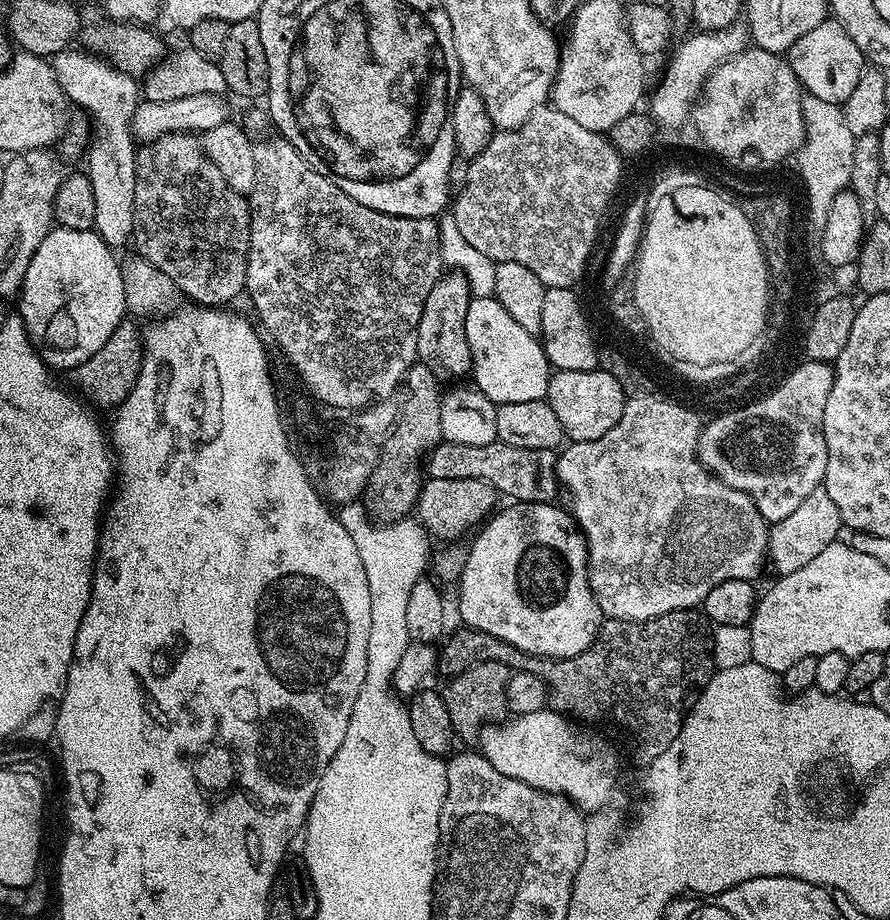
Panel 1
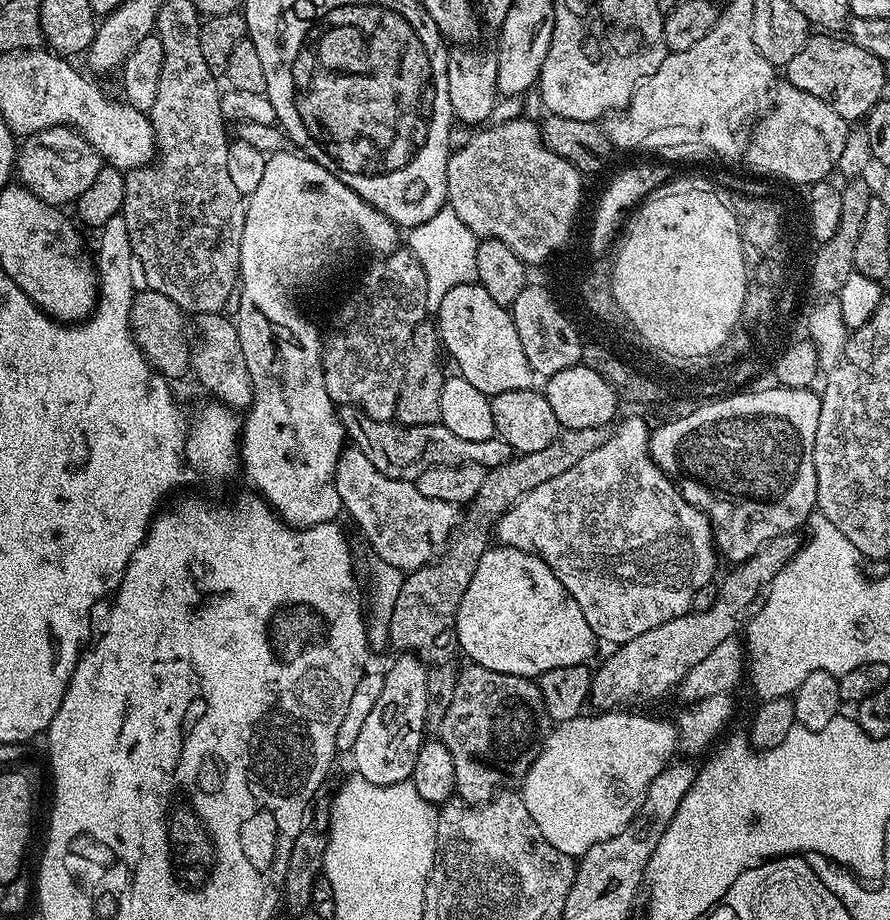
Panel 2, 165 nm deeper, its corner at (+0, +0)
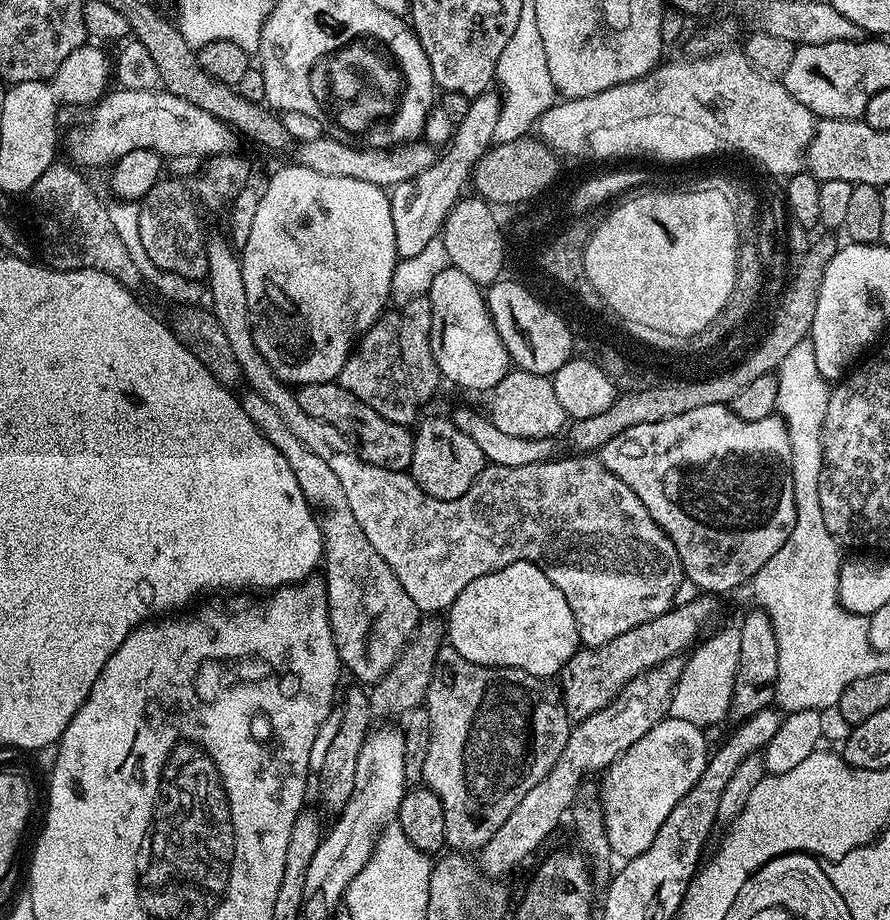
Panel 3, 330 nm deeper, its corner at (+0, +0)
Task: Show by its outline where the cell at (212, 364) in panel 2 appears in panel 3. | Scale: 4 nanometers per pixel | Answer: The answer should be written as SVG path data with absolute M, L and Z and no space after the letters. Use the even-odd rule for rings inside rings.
M251 390L245 393L239 401L242 410L246 410L246 418L250 418L266 442L286 458L309 505L324 511L324 517L321 515L318 520L324 539L322 579L328 592L328 621L340 663L361 680L357 680L361 685L376 684L392 669L396 659L404 653L404 647L416 635L416 627L422 619L421 610L414 606L402 582L394 578L394 570L390 570L386 558L374 550L370 538L366 538L362 526L358 526L358 518L354 518L354 510L350 510L350 501L334 470L288 429L282 414L278 414L266 398Z

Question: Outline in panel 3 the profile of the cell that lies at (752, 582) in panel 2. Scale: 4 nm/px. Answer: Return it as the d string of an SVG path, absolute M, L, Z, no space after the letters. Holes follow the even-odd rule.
M681 657L668 659L632 679L606 707L590 718L577 721L569 729L566 746L550 774L546 774L546 778L542 778L542 782L538 782L538 786L534 786L534 790L530 790L530 794L526 794L526 798L514 806L514 814L510 814L510 818L502 822L490 842L479 849L478 864L483 875L504 878L500 876L522 863L559 826L560 819L565 819L583 777L596 774L592 772L598 774L605 771L626 749L636 744L642 735L649 733L668 716L673 690L683 669L684 660Z

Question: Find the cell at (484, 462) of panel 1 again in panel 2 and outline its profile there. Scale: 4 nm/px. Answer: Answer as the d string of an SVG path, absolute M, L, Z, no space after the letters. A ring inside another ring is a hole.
M349 404L343 405L338 412L345 437L366 458L370 458L370 466L391 480L407 480L415 482L426 470L438 466L460 466L477 464L485 470L494 466L502 466L502 462L511 460L514 453L512 447L499 436L491 436L482 442L469 442L467 438L458 438L446 426L439 424L402 424L392 420L375 420L362 410Z

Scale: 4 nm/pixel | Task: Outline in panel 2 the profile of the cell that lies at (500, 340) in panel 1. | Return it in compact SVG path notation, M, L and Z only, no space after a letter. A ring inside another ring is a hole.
M479 282L454 286L452 290L447 290L446 296L442 298L442 304L438 306L434 311L434 323L440 330L440 342L445 353L448 352L452 355L452 360L457 364L459 375L466 378L466 382L470 382L473 386L482 390L482 394L494 397L498 394L506 394L506 390L522 390L523 388L533 387L534 384L534 373L530 362L526 362L526 354L522 350L522 342L518 338L518 330L514 330L514 318L512 317L511 311L505 305L494 302L494 298L490 298L490 294L486 294L486 290L480 285Z

